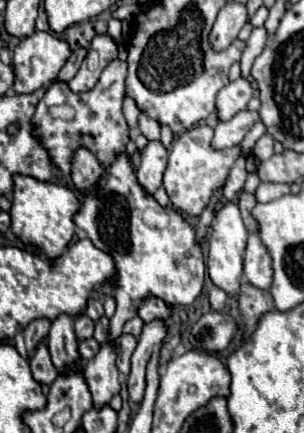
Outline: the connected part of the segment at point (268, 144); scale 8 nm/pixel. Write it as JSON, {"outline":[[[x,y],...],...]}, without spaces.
{"outline":[[[263,135],[255,144],[253,153],[261,161],[265,161],[274,154],[274,139],[269,135]]]}

